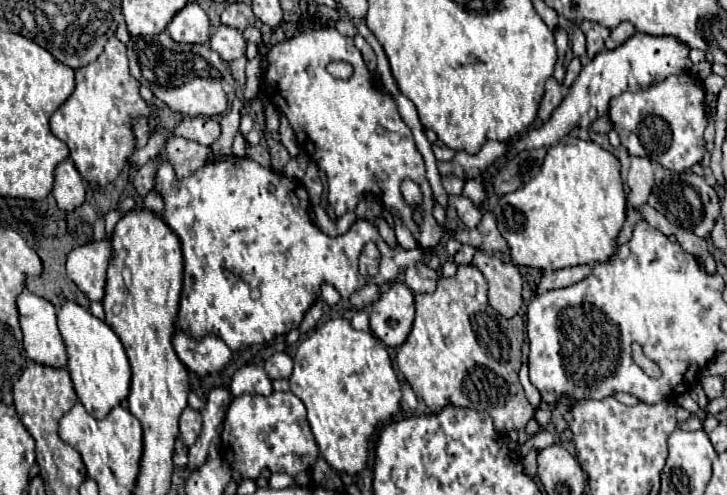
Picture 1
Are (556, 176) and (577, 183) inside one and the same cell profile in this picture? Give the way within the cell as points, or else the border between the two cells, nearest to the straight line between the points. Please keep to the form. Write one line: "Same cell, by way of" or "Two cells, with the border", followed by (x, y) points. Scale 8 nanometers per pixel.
Same cell, by way of (564, 190)

